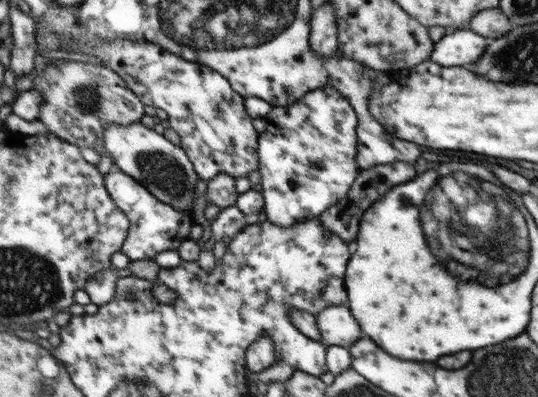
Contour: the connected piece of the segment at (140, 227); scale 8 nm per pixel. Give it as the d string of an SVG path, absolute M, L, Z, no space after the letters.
M114 168L105 174L109 194L116 205L124 211L130 222L127 239L121 252L126 254L130 261L154 260L157 254L165 250L177 250L185 240L191 239L192 216L185 215L173 205L165 204L155 198L140 182Z

